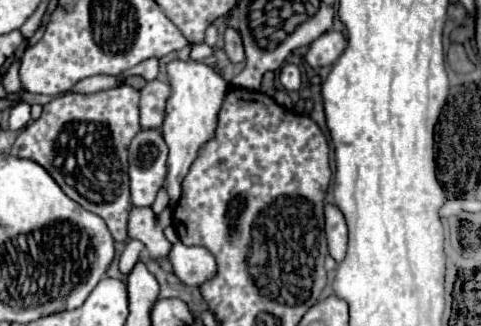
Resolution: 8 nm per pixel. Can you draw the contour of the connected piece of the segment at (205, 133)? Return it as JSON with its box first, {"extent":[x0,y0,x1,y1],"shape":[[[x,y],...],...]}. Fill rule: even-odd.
{"extent":[162,60,230,204],"shape":[[[174,60],[166,66],[166,72],[172,86],[172,94],[168,98],[168,112],[162,126],[162,134],[170,150],[166,188],[170,194],[170,202],[178,204],[178,198],[182,196],[182,178],[186,178],[194,158],[198,158],[198,150],[206,142],[210,142],[210,138],[214,138],[214,130],[218,126],[218,110],[222,108],[222,98],[226,96],[230,84],[206,64],[192,60]]]}

